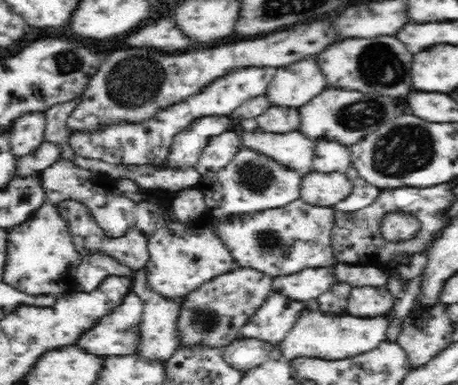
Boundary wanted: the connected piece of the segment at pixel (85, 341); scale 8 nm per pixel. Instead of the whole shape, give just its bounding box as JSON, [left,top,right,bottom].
[77,292,144,355]

